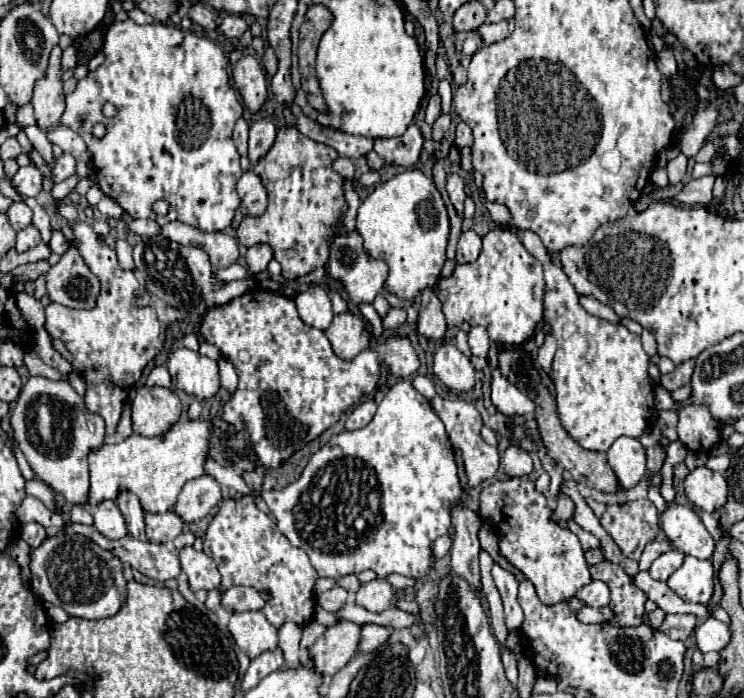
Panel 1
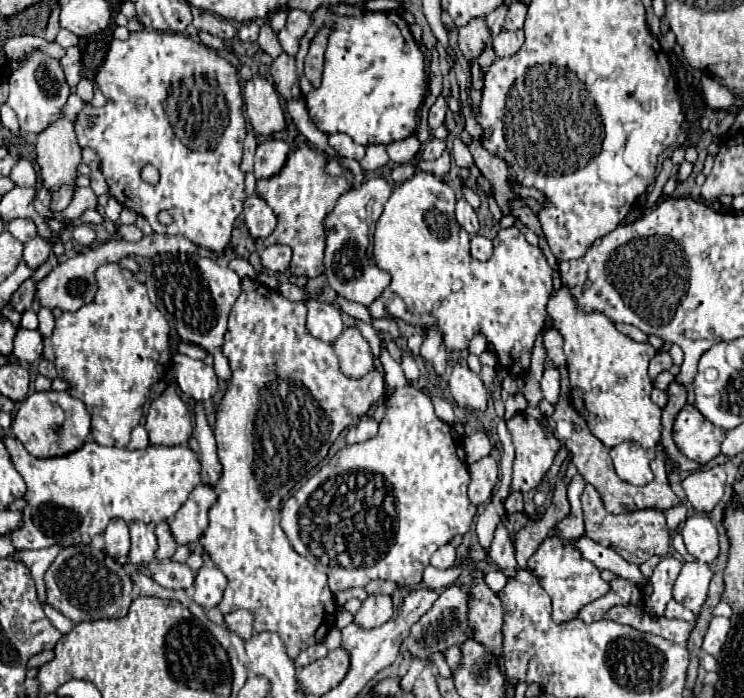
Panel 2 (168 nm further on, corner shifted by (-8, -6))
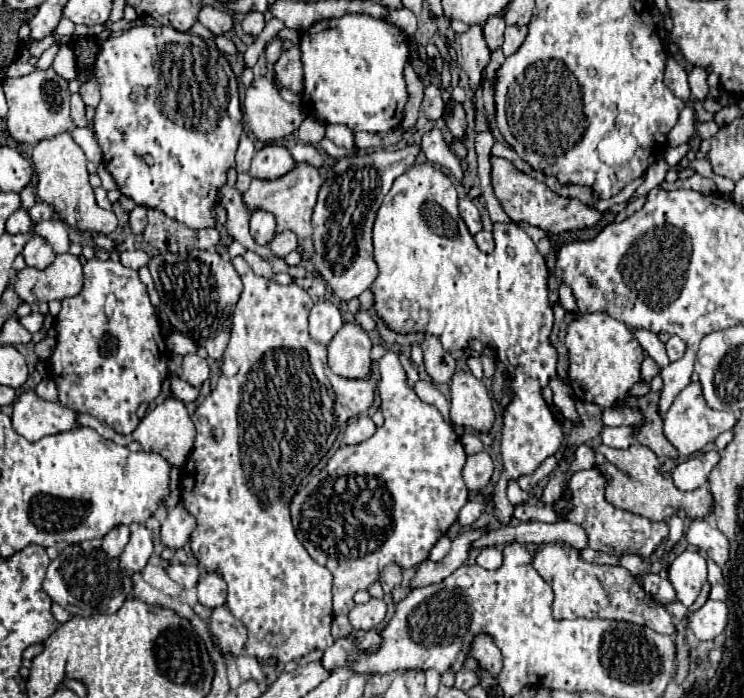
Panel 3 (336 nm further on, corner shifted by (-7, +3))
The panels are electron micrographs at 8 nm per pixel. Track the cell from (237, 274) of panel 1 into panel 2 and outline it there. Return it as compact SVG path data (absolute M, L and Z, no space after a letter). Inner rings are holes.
M233 258L233 260L229 262L229 268L235 270L241 278L249 276L251 280L257 280L257 272L255 272L255 268L253 268L245 258Z

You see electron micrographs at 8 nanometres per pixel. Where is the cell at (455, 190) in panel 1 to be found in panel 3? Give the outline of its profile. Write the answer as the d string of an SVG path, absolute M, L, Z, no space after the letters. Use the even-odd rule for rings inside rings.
M468 197L460 199L460 217L464 219L464 223L466 223L466 227L468 227L468 231L470 231L472 235L476 235L478 231L482 231L480 213L478 213L476 205L474 205Z

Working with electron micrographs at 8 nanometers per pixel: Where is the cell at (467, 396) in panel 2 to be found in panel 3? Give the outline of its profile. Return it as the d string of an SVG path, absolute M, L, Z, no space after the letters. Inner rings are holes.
M462 371L452 377L450 391L452 421L476 433L488 433L494 425L494 409L484 383L476 379L470 371Z

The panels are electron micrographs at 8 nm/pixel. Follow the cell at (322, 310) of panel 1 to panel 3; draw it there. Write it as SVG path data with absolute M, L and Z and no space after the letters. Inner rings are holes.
M324 299L312 307L312 311L310 311L310 337L316 343L328 345L342 325L344 323L342 323L340 311L332 301Z

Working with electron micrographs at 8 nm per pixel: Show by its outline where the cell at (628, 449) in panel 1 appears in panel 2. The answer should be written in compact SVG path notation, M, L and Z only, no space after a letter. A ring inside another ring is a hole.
M623 442L611 448L611 460L617 476L629 484L649 484L653 480L651 460L639 444Z

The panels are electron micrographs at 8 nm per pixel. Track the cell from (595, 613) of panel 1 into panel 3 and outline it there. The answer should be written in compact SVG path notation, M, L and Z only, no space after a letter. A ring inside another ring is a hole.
M544 545L534 555L534 567L536 571L554 587L554 619L616 619L616 621L628 621L636 625L650 627L658 633L672 635L676 633L672 615L666 611L664 605L658 605L650 595L644 593L642 585L634 581L636 577L624 569L624 567L612 567L612 565L596 565L586 563L580 559L578 551L558 545ZM612 575L612 585L606 583L606 577Z

